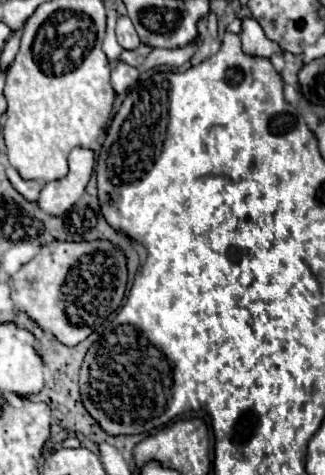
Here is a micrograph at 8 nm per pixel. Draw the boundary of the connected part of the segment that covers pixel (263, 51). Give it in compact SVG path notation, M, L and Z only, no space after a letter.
M244 18L242 20L242 50L248 56L260 56L260 58L270 58L272 54L282 54L282 48L276 46L276 42L268 40L264 30L254 18Z

